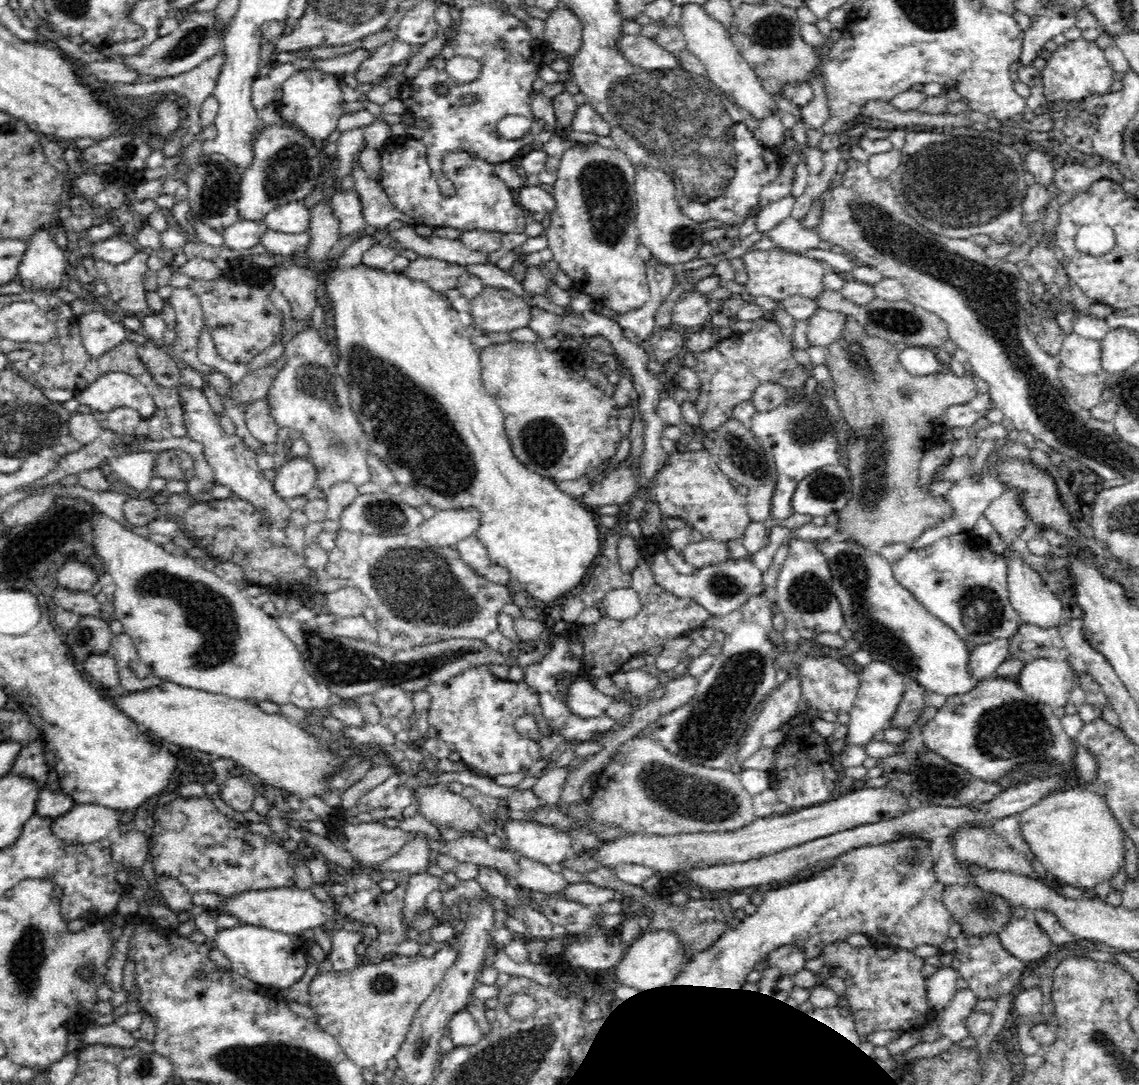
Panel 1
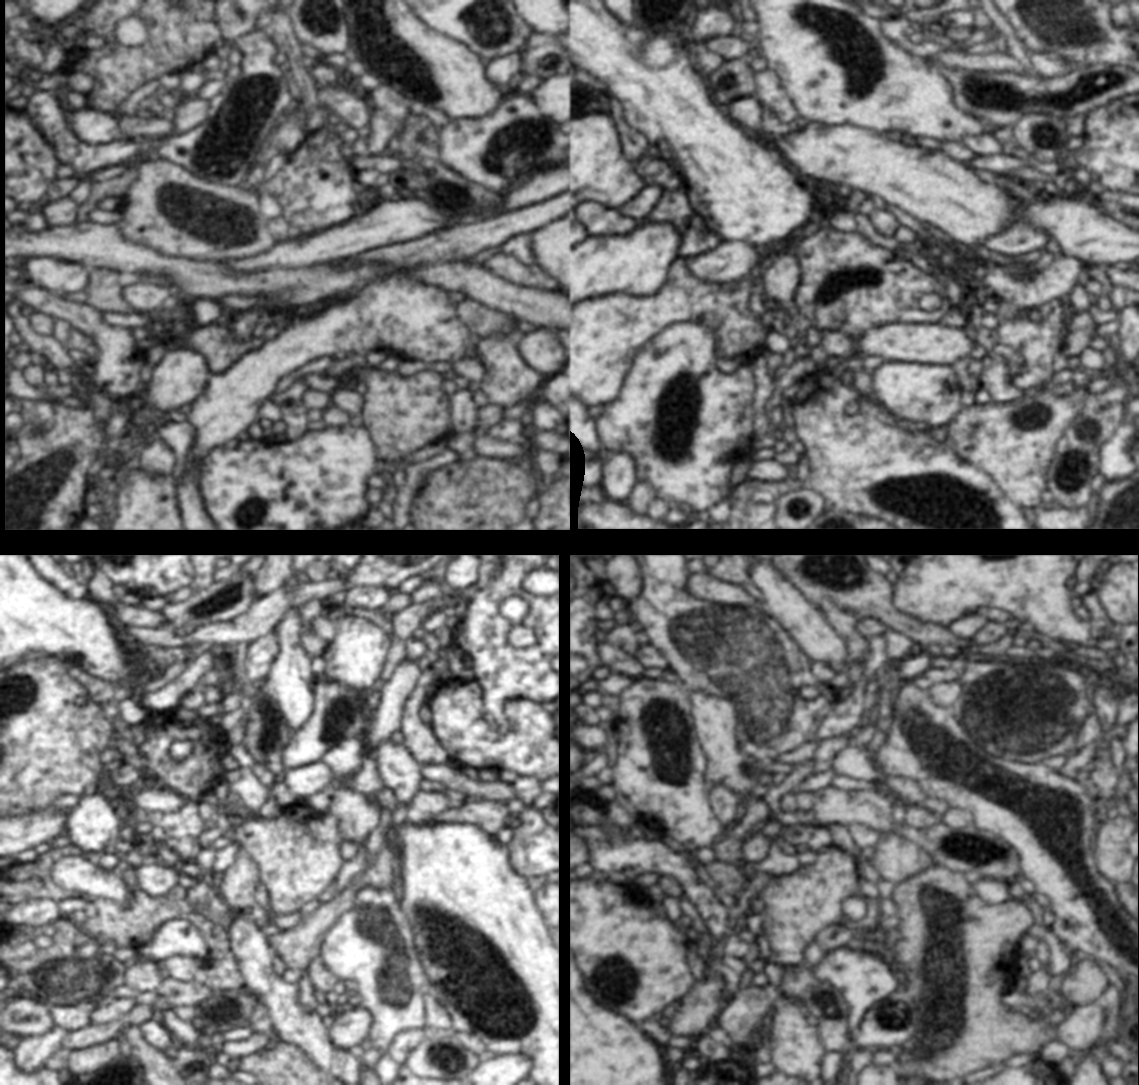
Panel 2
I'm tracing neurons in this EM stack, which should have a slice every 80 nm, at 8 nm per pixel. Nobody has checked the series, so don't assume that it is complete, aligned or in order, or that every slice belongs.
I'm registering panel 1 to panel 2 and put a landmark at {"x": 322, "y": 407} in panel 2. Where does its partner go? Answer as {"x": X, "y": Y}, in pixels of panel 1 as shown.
{"x": 802, "y": 987}

